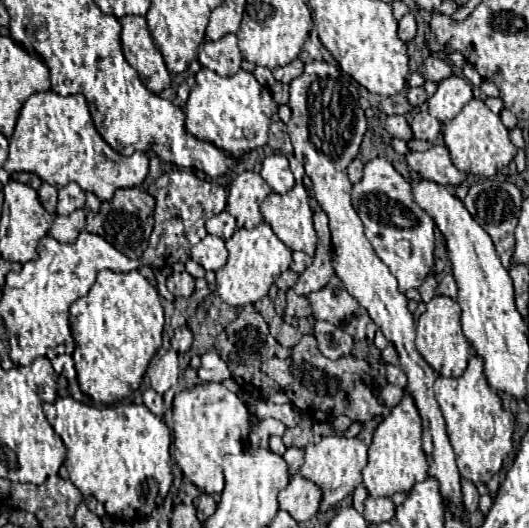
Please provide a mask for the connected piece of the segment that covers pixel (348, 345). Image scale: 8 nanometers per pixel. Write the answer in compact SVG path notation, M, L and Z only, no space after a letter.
M315 322L315 334L313 336L317 338L321 354L329 360L337 360L341 356L351 354L353 338L329 322Z

